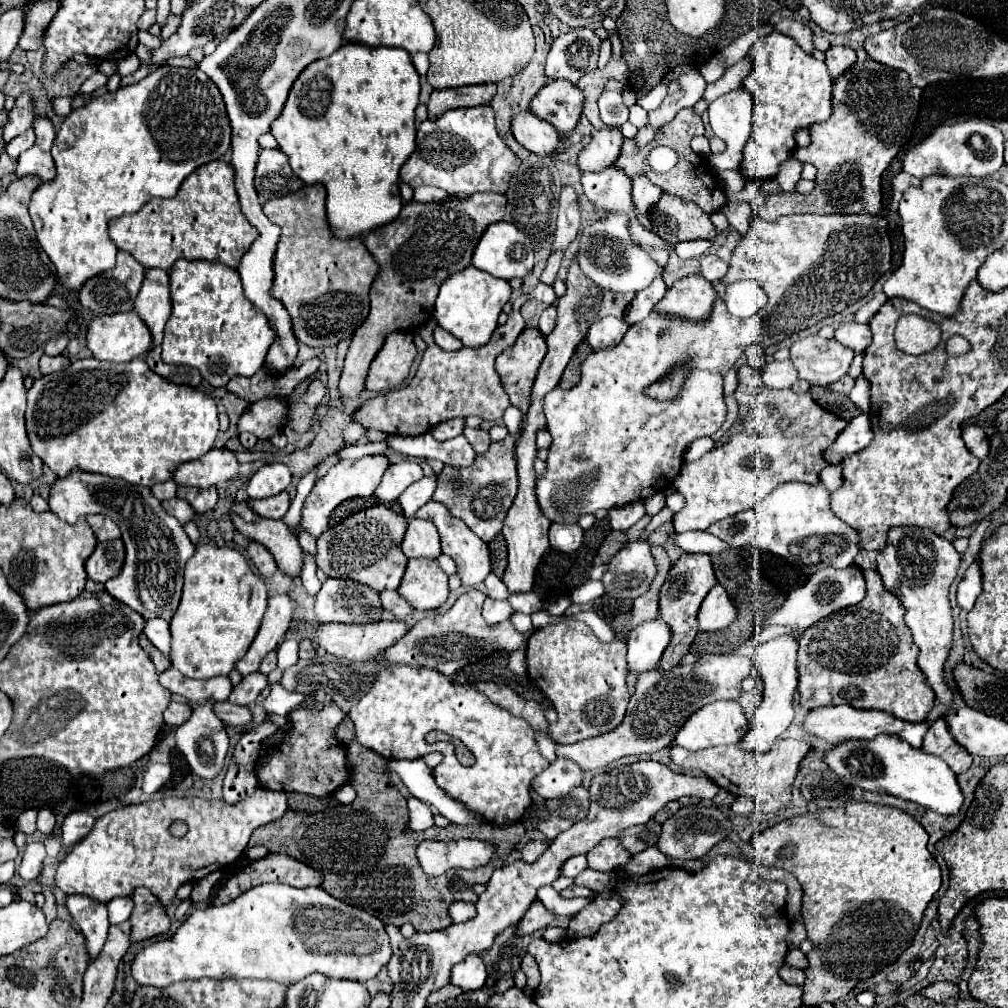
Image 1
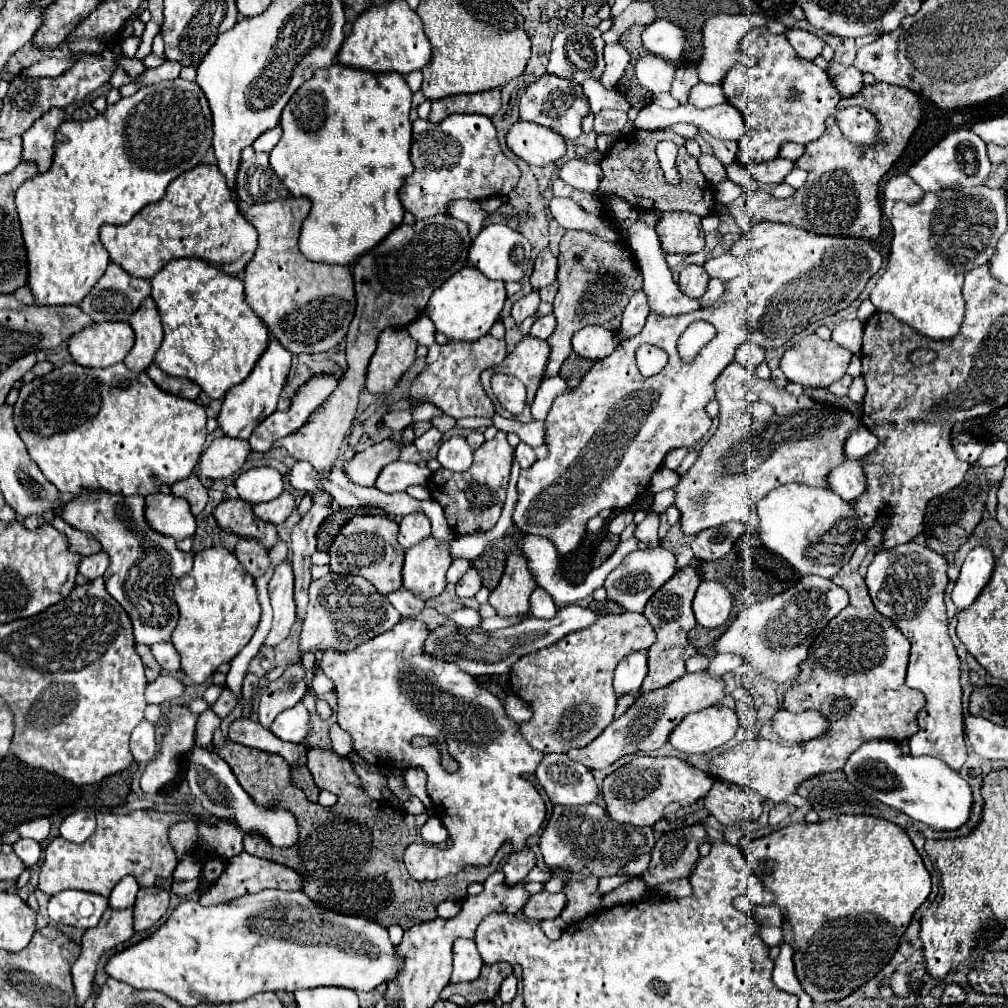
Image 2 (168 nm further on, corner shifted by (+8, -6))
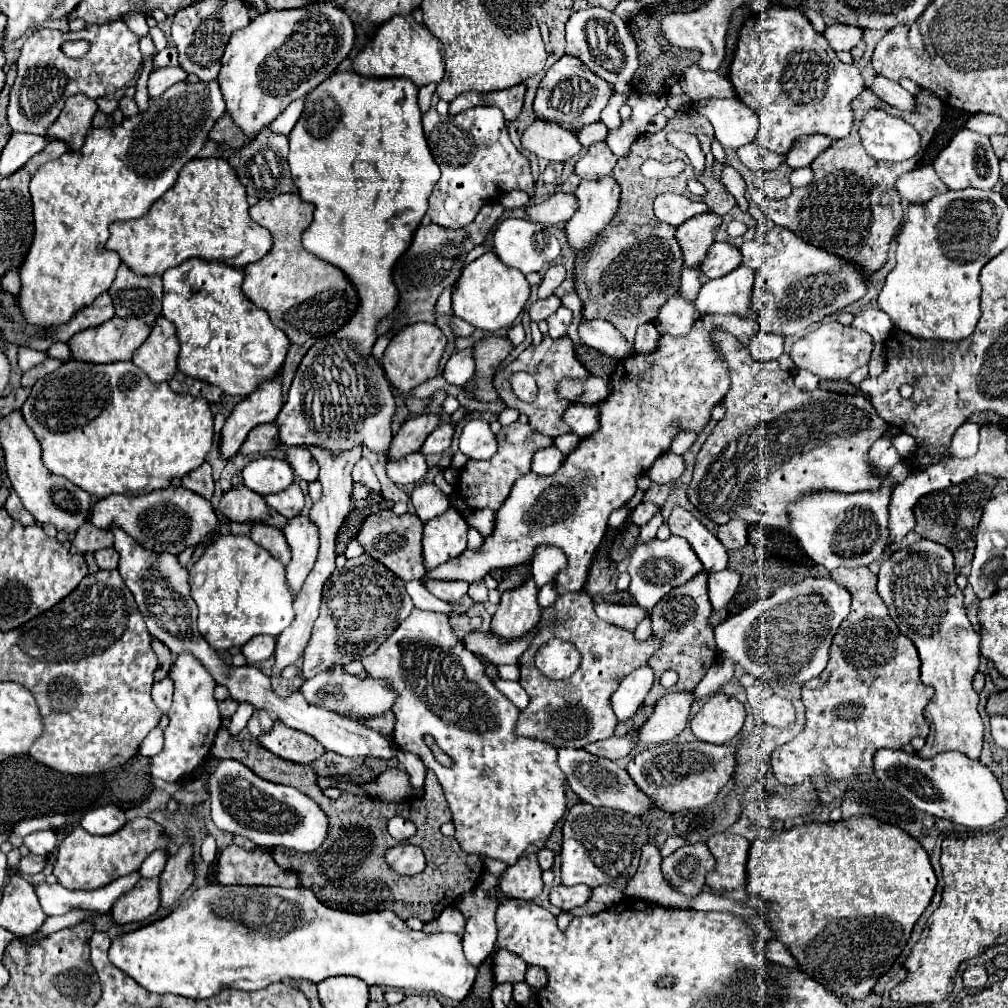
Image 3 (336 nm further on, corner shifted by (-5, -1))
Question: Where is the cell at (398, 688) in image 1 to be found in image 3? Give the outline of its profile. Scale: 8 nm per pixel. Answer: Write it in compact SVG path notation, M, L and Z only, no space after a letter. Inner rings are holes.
M414 608L396 632L380 644L380 648L360 660L366 678L380 678L396 690L392 712L396 726L392 730L392 744L398 750L416 754L428 770L432 770L444 790L456 826L456 840L468 854L480 854L512 866L530 844L546 840L556 822L566 812L564 774L556 764L556 748L548 742L524 738L516 734L520 710L492 684L484 672L478 656L464 650L460 638L452 634L448 616ZM432 734L436 744L454 760L452 768L444 768L424 744L422 736Z

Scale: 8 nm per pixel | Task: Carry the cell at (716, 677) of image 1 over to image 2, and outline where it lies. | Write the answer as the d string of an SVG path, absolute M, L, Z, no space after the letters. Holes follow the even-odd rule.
M687 673L683 679L677 679L675 683L659 689L649 691L647 695L641 695L625 715L615 719L595 741L591 741L583 749L571 749L567 755L589 769L605 769L611 763L615 763L619 757L637 753L637 751L657 751L671 735L671 731L689 715L695 711L701 711L711 705L719 705L725 697L725 685L717 677L709 677L707 673Z

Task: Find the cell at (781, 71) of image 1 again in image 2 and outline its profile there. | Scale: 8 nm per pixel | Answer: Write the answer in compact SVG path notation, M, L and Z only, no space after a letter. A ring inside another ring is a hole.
M767 27L751 29L739 43L741 59L731 67L721 83L727 101L737 107L747 125L747 135L739 141L739 161L749 167L775 159L781 145L795 141L807 145L825 133L825 119L835 113L841 93L827 71L795 53L785 35L775 35Z

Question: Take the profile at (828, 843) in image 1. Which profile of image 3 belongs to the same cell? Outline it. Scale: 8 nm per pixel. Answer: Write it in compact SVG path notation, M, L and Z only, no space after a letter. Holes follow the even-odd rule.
M852 816L852 818L840 820L840 822L800 824L800 826L794 826L790 830L780 832L778 836L772 836L772 838L758 838L750 848L748 886L746 886L746 890L752 894L752 900L748 900L748 906L762 910L760 908L762 902L770 904L768 914L766 914L768 924L776 932L776 938L788 946L788 950L796 958L802 972L810 974L810 978L824 984L826 990L830 990L830 992L834 992L838 996L846 996L846 998L852 998L852 1000L862 1000L872 992L876 980L892 968L892 964L900 956L902 948L906 946L916 920L920 918L920 914L926 910L926 906L930 904L930 900L934 896L936 874L932 870L932 864L930 864L930 858L928 858L924 846L920 846L920 842L916 842L908 832L904 832L904 830L892 826L892 824L880 822L880 820L872 818L872 816Z

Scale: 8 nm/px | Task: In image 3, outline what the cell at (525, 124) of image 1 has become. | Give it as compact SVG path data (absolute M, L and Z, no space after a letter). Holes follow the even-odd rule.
M536 120L524 130L522 146L548 162L566 162L582 150L576 134L544 120Z

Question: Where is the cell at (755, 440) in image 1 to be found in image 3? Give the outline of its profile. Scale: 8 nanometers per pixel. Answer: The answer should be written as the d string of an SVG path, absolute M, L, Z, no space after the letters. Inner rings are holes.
M714 328L712 342L720 350L728 370L730 370L730 390L722 404L726 406L726 416L718 422L710 438L698 452L694 466L694 480L688 488L688 498L694 508L708 516L716 524L726 524L734 518L742 518L752 524L766 524L774 528L786 528L786 504L796 500L806 492L818 490L838 490L838 492L862 492L878 490L882 478L872 474L866 462L868 448L876 438L884 434L888 424L876 414L874 406L862 394L838 394L828 390L798 390L794 386L792 374L788 372L766 372L760 362L752 360L748 348L742 346L726 330Z

